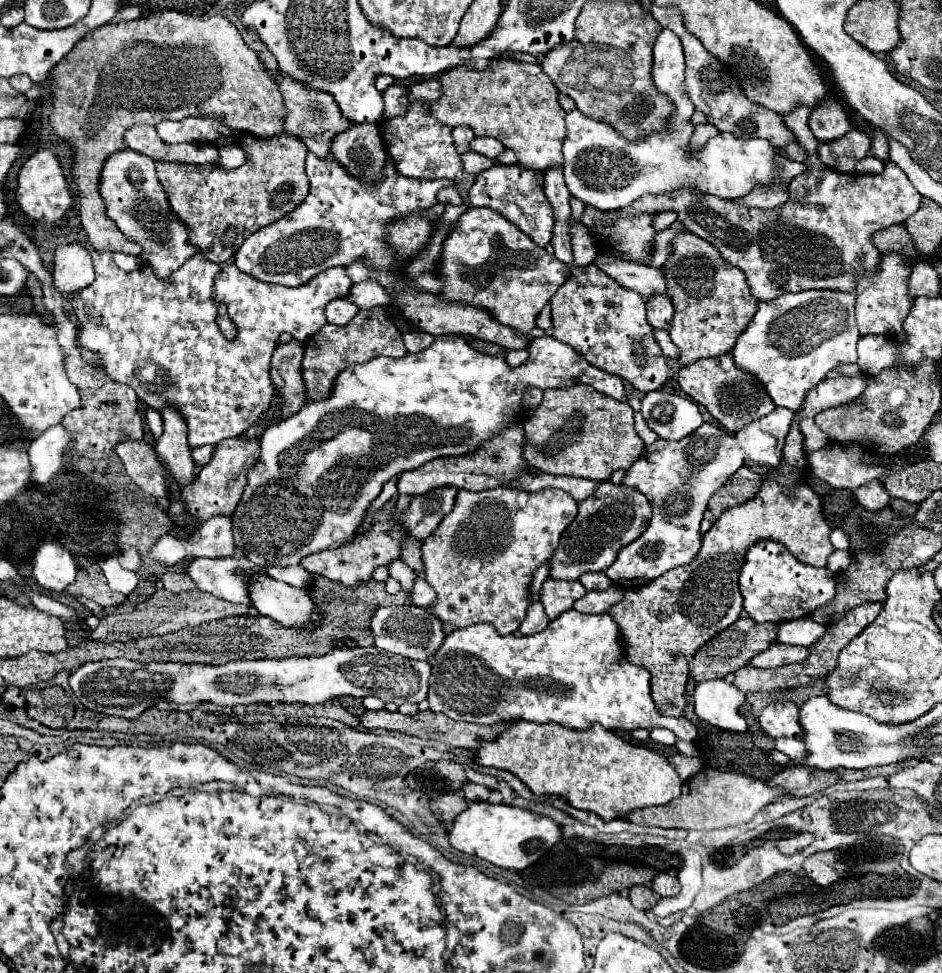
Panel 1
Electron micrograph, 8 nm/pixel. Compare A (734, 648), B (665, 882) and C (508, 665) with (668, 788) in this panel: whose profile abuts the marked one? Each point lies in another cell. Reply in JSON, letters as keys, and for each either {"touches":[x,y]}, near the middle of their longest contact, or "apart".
{"A":"apart","B":"apart","C":{"touches":[563,725]}}

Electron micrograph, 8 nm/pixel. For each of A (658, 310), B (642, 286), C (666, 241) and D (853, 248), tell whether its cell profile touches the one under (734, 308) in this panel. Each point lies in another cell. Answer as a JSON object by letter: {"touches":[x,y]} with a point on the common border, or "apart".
{"A":{"touches":[673,312]},"B":{"touches":[666,282]},"C":{"touches":[672,247]},"D":{"touches":[726,261]}}

